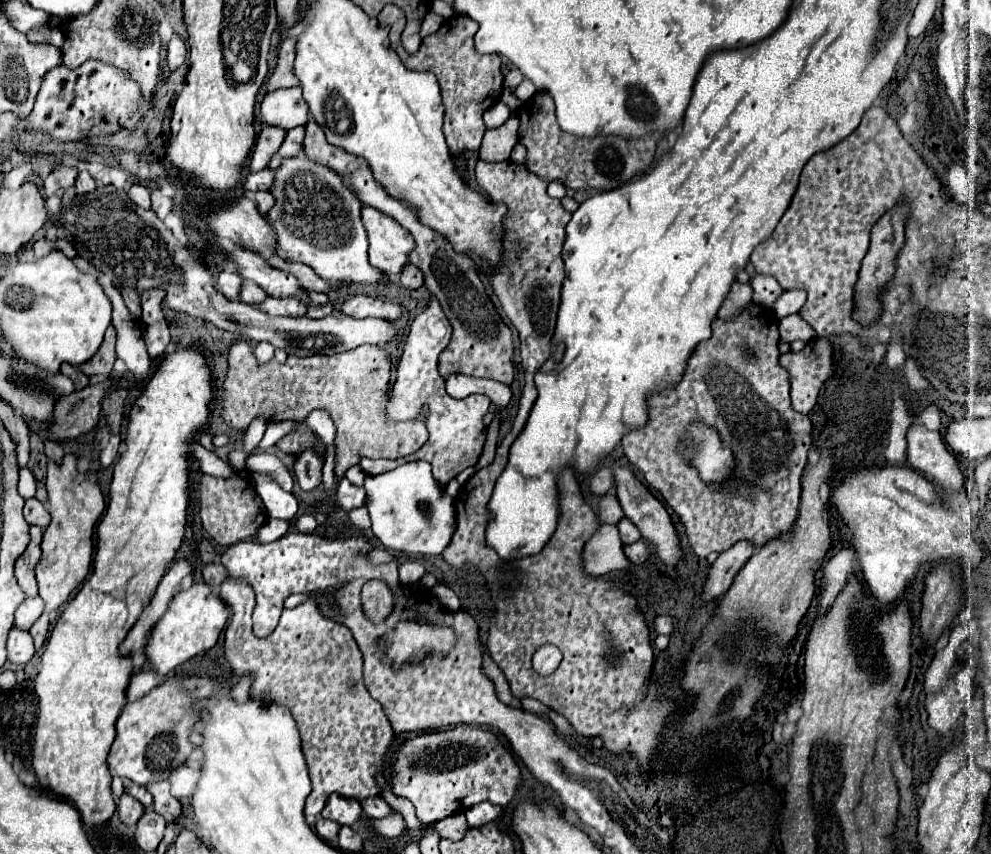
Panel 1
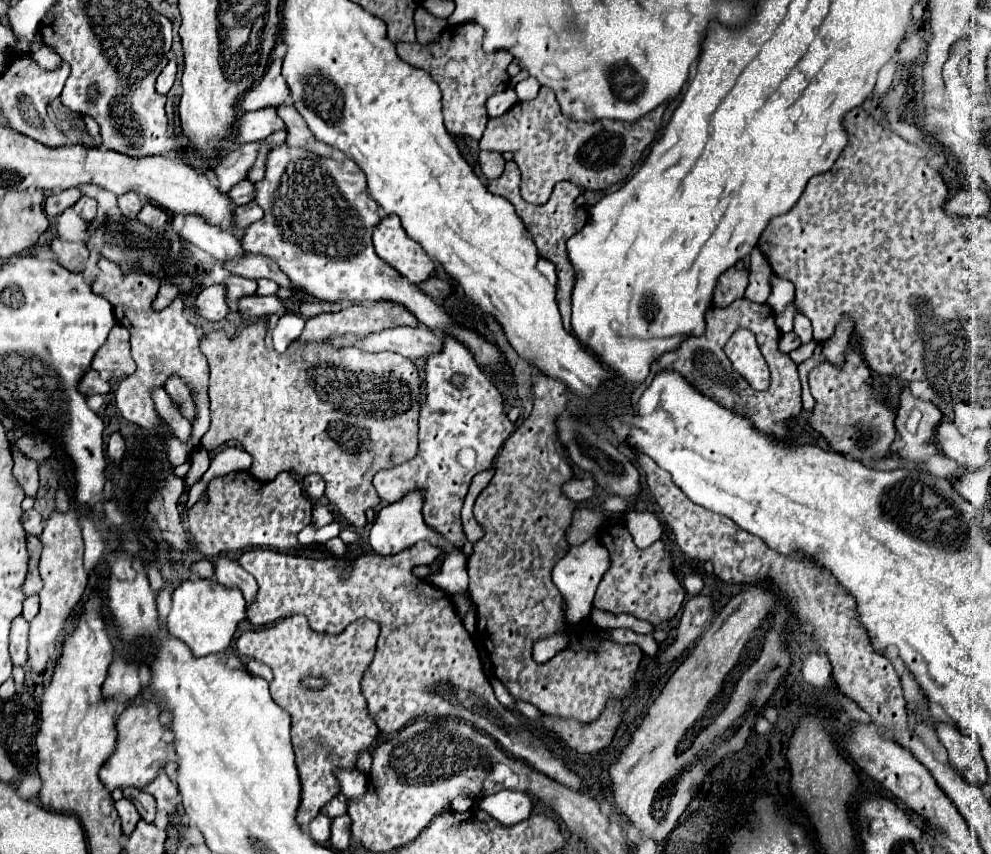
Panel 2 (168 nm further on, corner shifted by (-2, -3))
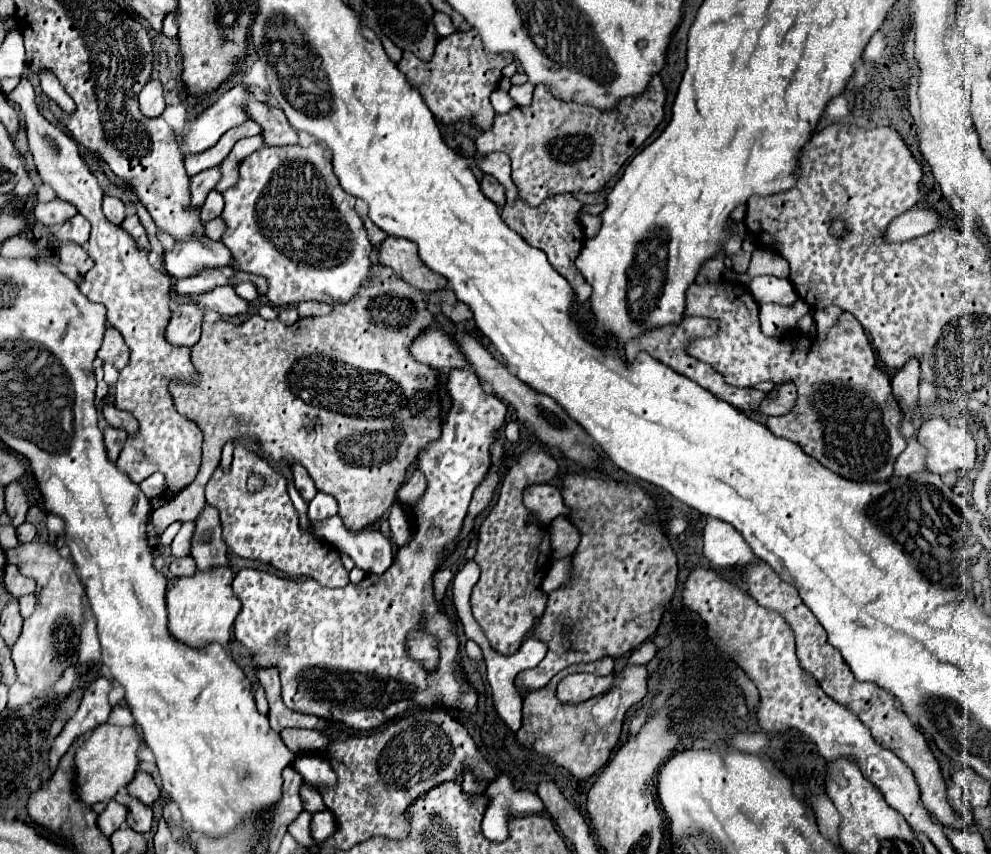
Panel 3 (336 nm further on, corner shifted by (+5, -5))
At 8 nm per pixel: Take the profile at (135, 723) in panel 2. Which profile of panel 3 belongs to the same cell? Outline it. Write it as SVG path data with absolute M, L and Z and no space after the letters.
M102 724L96 730L92 730L92 734L88 734L82 746L78 746L74 752L76 798L86 806L114 798L114 794L120 788L126 788L126 784L132 780L132 776L138 770L138 758L136 758L138 748L140 748L140 738L134 726L122 728L114 724Z

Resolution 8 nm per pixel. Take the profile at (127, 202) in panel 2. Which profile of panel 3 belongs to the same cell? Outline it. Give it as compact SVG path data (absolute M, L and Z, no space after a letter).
M104 196L104 202L102 202L102 212L104 216L112 222L112 224L122 224L122 220L126 218L124 214L124 202L118 200L118 198L112 198L112 196Z

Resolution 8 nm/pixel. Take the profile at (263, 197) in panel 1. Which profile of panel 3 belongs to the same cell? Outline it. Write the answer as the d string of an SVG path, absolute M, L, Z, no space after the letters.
M216 218L216 220L210 220L208 224L204 224L204 236L208 236L210 240L220 240L222 232L224 232L222 218Z

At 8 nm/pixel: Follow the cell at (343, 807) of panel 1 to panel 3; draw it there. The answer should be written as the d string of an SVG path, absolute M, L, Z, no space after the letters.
M308 782L302 784L302 788L300 788L300 798L302 798L302 802L304 802L304 810L308 810L310 814L326 810L326 806L324 806L324 802L322 802L322 796L320 796L318 790L316 790L312 784L308 784Z

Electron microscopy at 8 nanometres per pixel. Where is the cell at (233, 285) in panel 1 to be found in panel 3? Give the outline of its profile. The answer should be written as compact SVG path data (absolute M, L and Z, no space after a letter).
M182 304L172 312L170 324L166 328L166 340L172 346L194 346L200 338L202 314L196 304Z

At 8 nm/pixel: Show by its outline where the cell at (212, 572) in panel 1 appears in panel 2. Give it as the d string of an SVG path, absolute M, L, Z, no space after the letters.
M199 560L197 564L195 564L195 572L201 576L201 578L213 578L215 576L215 566L213 566L213 562L209 562L209 560Z

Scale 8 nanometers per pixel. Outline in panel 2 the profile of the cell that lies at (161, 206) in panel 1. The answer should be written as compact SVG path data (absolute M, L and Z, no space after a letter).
M147 202L147 204L143 206L143 210L137 214L137 218L139 218L143 224L147 224L149 228L153 228L153 230L161 230L161 228L167 224L167 220L169 220L167 212L165 212L163 208L151 204L151 202Z

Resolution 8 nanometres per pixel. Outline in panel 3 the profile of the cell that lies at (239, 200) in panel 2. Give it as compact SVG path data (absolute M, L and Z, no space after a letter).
M212 190L212 192L206 196L204 204L200 206L200 218L202 218L204 222L210 222L210 220L214 220L214 218L218 218L218 216L222 214L222 208L224 208L222 194L216 192L216 190Z

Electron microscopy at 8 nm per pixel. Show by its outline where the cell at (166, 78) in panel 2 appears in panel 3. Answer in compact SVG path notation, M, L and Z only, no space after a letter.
M152 78L144 88L142 92L138 94L138 102L140 102L140 112L144 116L150 116L150 118L158 118L162 116L164 108L166 108L166 102L164 102L164 96L162 96L162 84L158 78Z

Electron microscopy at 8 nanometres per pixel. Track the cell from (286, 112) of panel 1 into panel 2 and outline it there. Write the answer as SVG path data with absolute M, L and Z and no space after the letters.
M267 108L267 110L255 110L255 112L247 112L243 116L243 122L237 130L237 140L239 142L253 142L253 140L263 140L273 132L285 130L277 108Z

